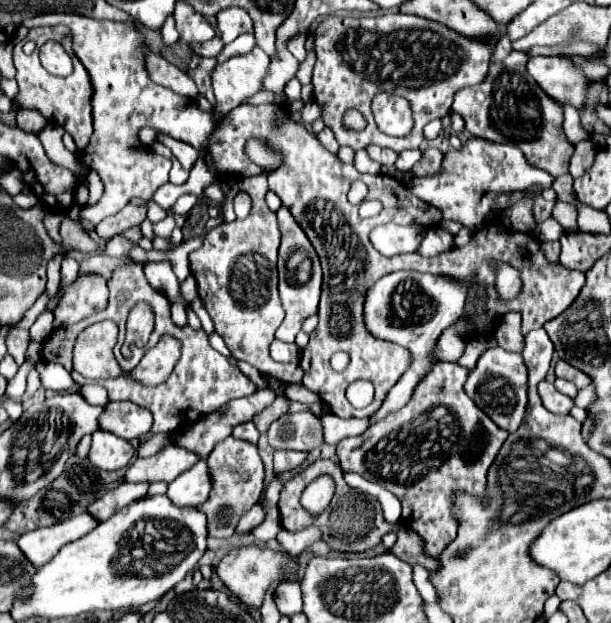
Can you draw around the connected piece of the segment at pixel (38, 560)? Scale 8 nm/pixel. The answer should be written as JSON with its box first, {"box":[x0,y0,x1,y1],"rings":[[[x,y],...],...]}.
{"box":[18,511,98,567],"rings":[[[86,511],[70,521],[62,521],[58,525],[50,525],[50,527],[24,533],[18,539],[18,547],[26,553],[26,557],[36,567],[42,567],[62,549],[62,545],[84,537],[96,525],[98,525],[98,519]]]}

